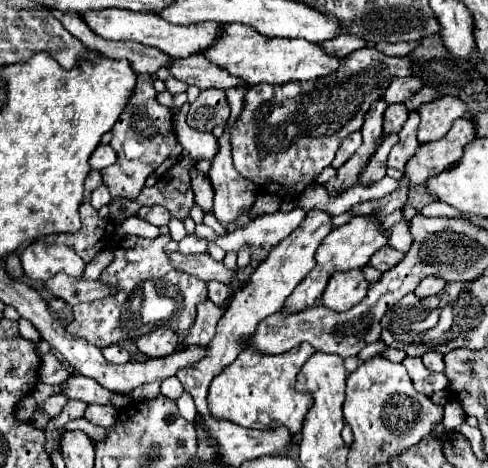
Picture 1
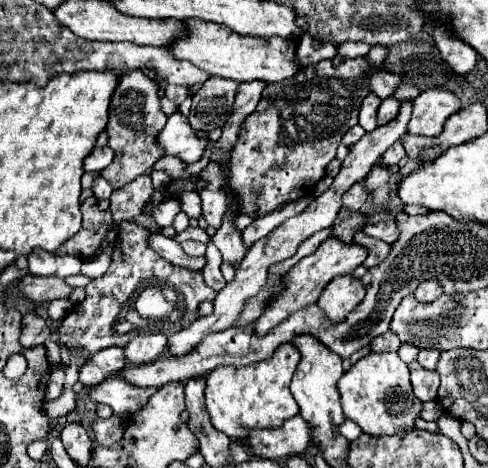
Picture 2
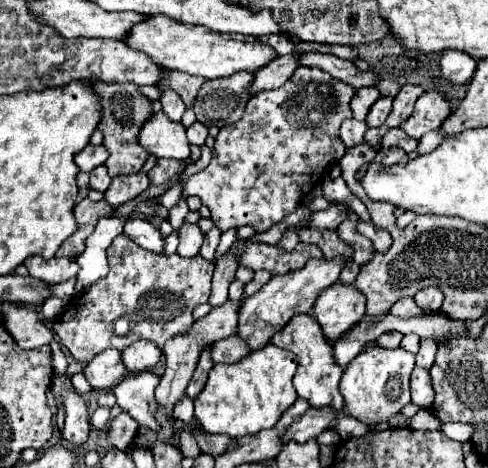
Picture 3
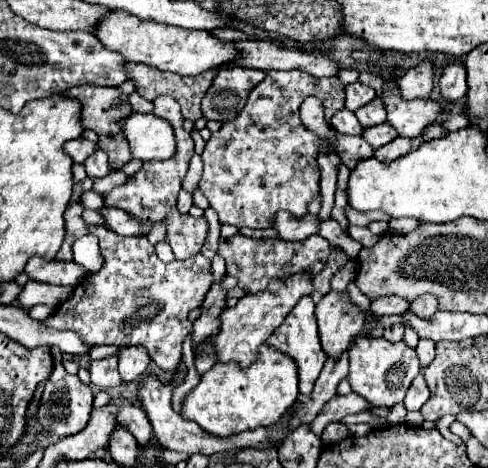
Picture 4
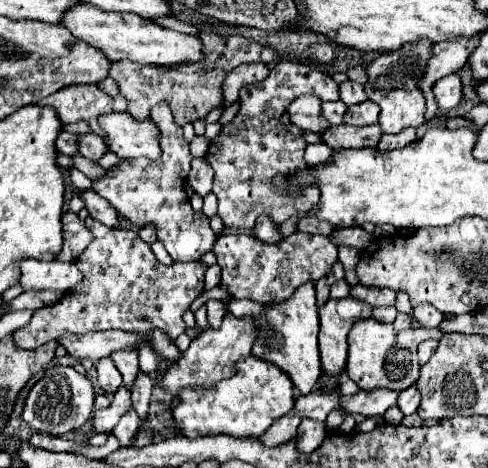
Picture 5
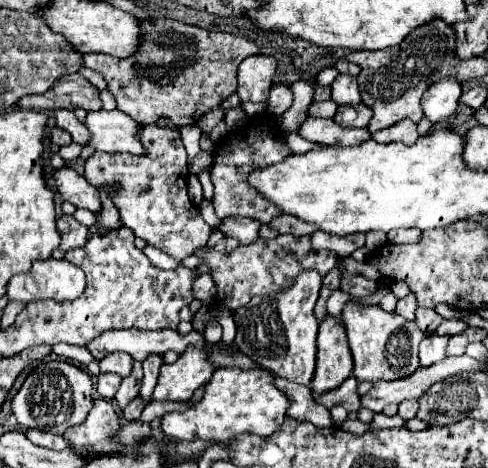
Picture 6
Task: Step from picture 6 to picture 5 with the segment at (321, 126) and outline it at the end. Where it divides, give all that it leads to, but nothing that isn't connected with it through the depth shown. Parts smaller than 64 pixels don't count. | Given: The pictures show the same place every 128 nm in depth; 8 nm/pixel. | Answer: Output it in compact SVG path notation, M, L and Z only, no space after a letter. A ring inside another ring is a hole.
M378 124L372 126L346 126L340 128L332 126L328 132L322 134L322 140L330 148L374 148L382 138L382 128Z

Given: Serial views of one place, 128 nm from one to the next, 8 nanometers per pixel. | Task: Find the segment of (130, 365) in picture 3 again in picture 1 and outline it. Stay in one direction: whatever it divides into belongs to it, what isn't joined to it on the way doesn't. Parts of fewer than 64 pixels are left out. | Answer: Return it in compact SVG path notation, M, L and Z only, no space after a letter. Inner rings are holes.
M158 328L158 330L152 330L152 332L144 334L144 336L140 336L136 340L136 346L148 358L168 356L178 346L178 334L172 328Z

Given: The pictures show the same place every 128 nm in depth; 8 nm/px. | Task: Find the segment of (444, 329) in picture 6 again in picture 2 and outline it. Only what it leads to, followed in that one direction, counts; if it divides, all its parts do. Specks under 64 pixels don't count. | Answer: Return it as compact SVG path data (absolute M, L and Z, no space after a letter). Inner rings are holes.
M396 352L376 354L360 358L338 382L342 396L344 416L356 422L364 434L370 436L394 436L414 428L414 422L420 418L422 402L414 396L410 386L408 366L398 358Z

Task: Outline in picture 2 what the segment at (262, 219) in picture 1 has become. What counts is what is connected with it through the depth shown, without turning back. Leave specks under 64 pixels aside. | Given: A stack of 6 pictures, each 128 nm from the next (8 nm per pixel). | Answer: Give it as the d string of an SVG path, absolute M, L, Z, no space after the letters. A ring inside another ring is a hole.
M188 228L188 230L184 230L184 236L186 236L186 240L198 240L202 244L208 244L212 240L208 236L208 232L202 230L202 228Z

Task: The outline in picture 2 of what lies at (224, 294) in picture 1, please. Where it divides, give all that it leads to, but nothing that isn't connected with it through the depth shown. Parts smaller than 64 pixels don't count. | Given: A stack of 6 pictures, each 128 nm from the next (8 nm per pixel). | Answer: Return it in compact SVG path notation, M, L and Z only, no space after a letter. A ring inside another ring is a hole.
M210 242L208 244L208 250L206 250L206 266L204 266L204 272L202 272L202 276L204 276L204 280L206 280L206 284L208 286L212 286L214 288L214 292L218 292L220 288L224 288L224 284L226 284L226 280L224 280L224 276L222 276L222 272L220 272L220 264L222 264L222 256L220 256L220 250Z

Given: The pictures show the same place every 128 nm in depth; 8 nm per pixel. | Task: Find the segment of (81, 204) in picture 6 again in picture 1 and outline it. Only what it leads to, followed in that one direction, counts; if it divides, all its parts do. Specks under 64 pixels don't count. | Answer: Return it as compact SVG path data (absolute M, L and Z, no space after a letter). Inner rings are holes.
M180 252L168 254L168 258L176 264L176 268L184 270L190 276L196 276L200 280L218 280L226 286L236 278L236 270L228 270L222 262L216 262L210 254L194 254L194 256L184 256Z

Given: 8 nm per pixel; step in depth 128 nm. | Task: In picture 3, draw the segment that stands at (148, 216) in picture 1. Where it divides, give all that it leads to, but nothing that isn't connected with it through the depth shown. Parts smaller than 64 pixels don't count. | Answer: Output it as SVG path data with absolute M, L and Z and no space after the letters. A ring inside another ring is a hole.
M180 198L180 200L168 210L168 218L166 218L166 220L170 222L170 226L172 226L174 230L178 230L178 228L182 226L186 214L188 214L188 204L186 204L184 198Z

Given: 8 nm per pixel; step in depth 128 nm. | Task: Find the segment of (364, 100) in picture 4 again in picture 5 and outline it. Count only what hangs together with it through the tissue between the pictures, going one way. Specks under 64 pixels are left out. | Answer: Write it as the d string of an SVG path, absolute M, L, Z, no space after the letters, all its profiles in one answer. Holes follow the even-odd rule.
M346 80L340 84L340 100L346 104L346 106L354 106L354 104L360 104L366 98L366 92L364 92L364 86L362 84L356 84L352 80Z

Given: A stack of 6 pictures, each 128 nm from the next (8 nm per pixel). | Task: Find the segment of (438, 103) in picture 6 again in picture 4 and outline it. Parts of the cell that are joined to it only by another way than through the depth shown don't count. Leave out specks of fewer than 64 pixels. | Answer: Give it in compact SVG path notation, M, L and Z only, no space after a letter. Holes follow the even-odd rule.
M450 62L442 66L440 92L450 102L456 102L466 94L466 68L462 62Z

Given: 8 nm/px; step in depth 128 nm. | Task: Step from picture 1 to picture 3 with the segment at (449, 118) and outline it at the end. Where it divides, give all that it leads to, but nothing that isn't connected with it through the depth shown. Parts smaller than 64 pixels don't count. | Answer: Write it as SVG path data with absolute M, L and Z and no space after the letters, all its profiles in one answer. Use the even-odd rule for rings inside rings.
M425 91L424 96L416 100L416 108L412 116L400 126L408 136L420 140L426 132L432 132L432 124L436 130L448 118L450 104L446 96L439 91Z

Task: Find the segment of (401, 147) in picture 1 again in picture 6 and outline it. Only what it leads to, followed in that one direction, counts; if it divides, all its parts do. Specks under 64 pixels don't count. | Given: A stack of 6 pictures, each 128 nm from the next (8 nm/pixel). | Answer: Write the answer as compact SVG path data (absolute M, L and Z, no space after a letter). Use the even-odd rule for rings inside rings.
M400 120L400 124L394 124L392 128L384 128L380 132L372 134L372 140L380 144L390 144L390 142L402 142L406 146L414 144L418 140L416 124L412 120Z

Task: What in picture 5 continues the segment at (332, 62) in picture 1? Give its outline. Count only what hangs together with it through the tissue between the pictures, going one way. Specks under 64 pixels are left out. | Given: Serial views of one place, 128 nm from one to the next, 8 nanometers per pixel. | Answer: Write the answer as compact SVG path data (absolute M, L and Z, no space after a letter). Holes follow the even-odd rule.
M84 2L76 4L72 12L64 14L64 28L68 28L74 36L80 36L80 40L84 40L86 44L100 48L112 62L130 60L130 62L152 64L152 66L180 66L180 64L194 64L204 60L202 40L198 36L180 34L162 28L154 20L146 20L136 14L106 12L102 8Z

